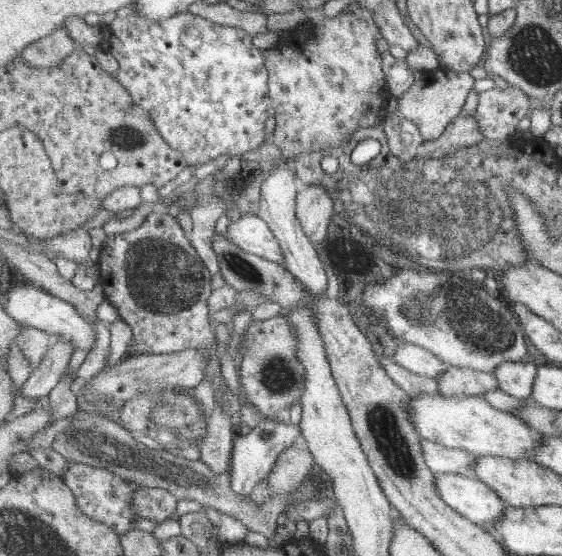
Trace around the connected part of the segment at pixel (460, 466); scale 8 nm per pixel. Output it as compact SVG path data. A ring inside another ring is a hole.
M422 439L422 451L426 457L430 469L436 475L446 472L456 472L459 474L473 475L474 462L478 456L474 456L469 451L460 448L448 448L444 444Z

